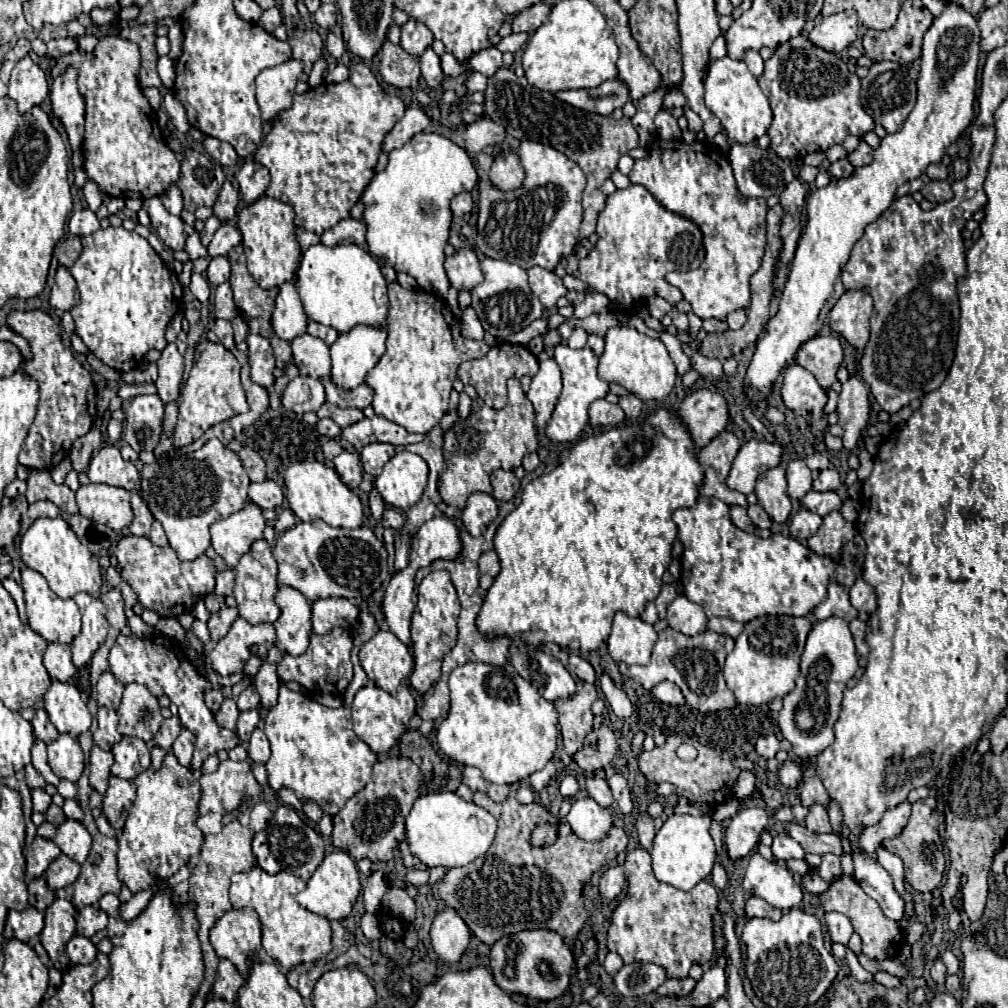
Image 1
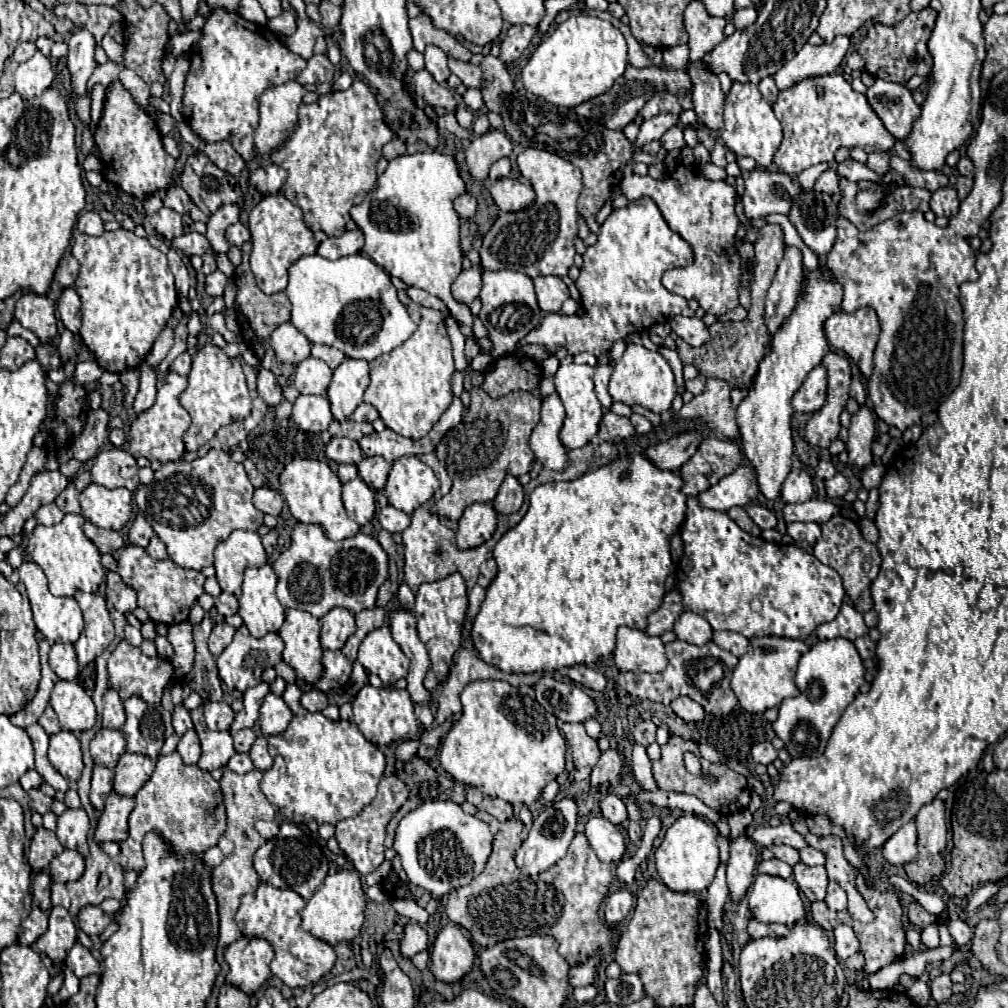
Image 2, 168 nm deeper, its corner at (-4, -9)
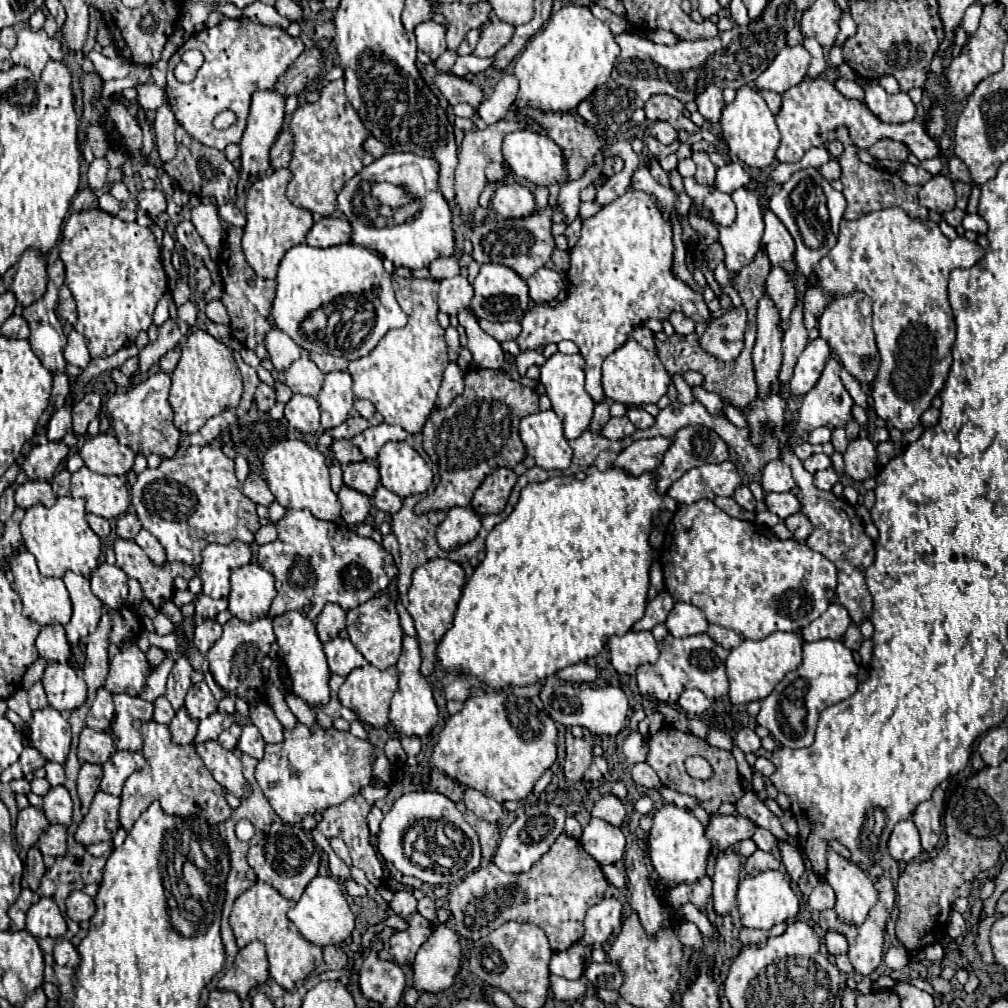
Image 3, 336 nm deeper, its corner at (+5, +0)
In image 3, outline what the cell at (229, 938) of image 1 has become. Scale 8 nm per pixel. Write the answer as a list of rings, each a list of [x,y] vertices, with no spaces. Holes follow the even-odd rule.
[[[251,941],[239,949],[233,959],[233,967],[219,979],[219,989],[235,991],[239,999],[245,999],[251,987],[263,983],[269,977],[265,945],[261,941]]]

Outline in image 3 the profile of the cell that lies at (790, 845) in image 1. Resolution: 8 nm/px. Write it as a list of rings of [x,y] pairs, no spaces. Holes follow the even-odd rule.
[[[761,827],[755,831],[755,835],[753,835],[751,839],[757,843],[757,847],[759,847],[761,851],[773,851],[773,849],[777,847],[777,839],[771,835],[771,831],[761,829]]]

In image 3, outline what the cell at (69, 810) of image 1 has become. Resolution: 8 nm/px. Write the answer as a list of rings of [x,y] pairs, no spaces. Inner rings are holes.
[[[47,761],[47,763],[45,763],[45,771],[47,771],[47,781],[51,783],[51,787],[63,785],[63,783],[65,783],[65,771],[63,771],[63,765]]]

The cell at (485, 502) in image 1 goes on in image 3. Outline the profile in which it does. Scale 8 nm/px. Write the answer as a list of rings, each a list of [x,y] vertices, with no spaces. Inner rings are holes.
[[[453,507],[447,511],[447,519],[437,529],[439,547],[453,551],[469,543],[481,529],[481,515],[471,507]]]

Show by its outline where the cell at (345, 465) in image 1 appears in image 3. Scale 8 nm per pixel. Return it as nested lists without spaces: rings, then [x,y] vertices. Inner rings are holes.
[[[343,485],[337,493],[343,509],[341,509],[341,519],[353,527],[357,523],[361,523],[367,513],[369,513],[369,507],[371,507],[371,499],[365,495],[365,493],[359,493],[347,485]]]

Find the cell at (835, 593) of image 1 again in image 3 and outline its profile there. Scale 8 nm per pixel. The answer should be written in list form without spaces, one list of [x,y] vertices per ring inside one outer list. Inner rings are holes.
[[[831,603],[829,609],[821,617],[817,617],[811,625],[807,625],[801,633],[803,633],[805,641],[819,641],[825,637],[841,639],[851,623],[853,621],[851,621],[847,609],[843,609],[843,605],[839,605],[839,603]]]

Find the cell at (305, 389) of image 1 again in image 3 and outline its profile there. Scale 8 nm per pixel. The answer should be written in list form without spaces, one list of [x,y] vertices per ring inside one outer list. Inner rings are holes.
[[[293,395],[285,405],[285,419],[301,433],[315,433],[319,429],[319,401],[307,395]]]

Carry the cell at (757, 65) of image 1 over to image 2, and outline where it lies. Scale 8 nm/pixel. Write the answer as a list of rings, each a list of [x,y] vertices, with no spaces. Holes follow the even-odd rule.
[[[764,78],[764,80],[758,84],[758,88],[760,88],[760,92],[762,92],[762,96],[764,96],[764,100],[766,100],[768,104],[774,104],[774,102],[776,102],[778,90],[776,90],[776,84],[774,84],[772,78]]]

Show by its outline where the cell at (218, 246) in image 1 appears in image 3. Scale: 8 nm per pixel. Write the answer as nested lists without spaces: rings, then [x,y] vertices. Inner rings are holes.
[[[231,203],[221,205],[219,207],[219,217],[227,223],[227,225],[235,225],[235,227],[245,227],[245,215]]]

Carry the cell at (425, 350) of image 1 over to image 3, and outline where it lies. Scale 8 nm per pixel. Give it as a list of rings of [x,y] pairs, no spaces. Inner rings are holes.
[[[393,275],[393,287],[401,309],[409,317],[407,325],[403,329],[391,329],[367,357],[351,361],[349,373],[357,399],[369,399],[385,423],[399,425],[407,433],[419,433],[435,407],[441,377],[449,365],[443,339],[445,331],[437,321],[439,281]]]

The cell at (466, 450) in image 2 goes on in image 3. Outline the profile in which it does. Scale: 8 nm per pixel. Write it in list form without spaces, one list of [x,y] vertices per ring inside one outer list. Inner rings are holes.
[[[471,369],[465,375],[465,391],[449,407],[435,409],[429,417],[435,427],[435,451],[439,455],[441,481],[437,489],[417,507],[421,513],[447,511],[455,505],[469,505],[475,489],[497,467],[515,467],[525,459],[519,439],[519,421],[539,411],[539,397],[533,389],[509,379],[503,371]]]

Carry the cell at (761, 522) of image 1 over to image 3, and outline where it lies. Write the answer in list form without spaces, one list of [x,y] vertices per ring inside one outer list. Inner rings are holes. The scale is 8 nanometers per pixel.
[[[741,485],[741,487],[735,491],[733,499],[735,499],[745,511],[755,511],[755,499],[753,499],[753,495],[751,495],[751,491],[749,491],[747,485]]]

